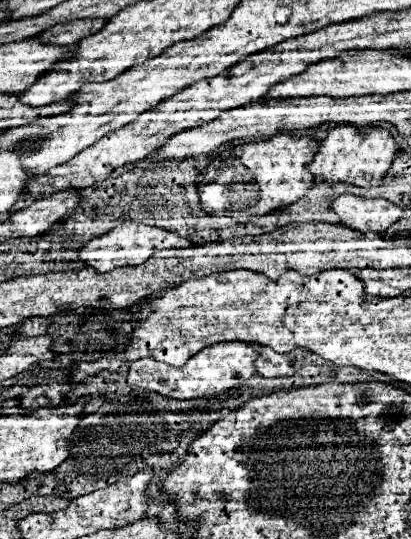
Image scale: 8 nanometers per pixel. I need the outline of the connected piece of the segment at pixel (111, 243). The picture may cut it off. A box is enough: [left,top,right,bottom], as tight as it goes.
[78,221,192,273]

